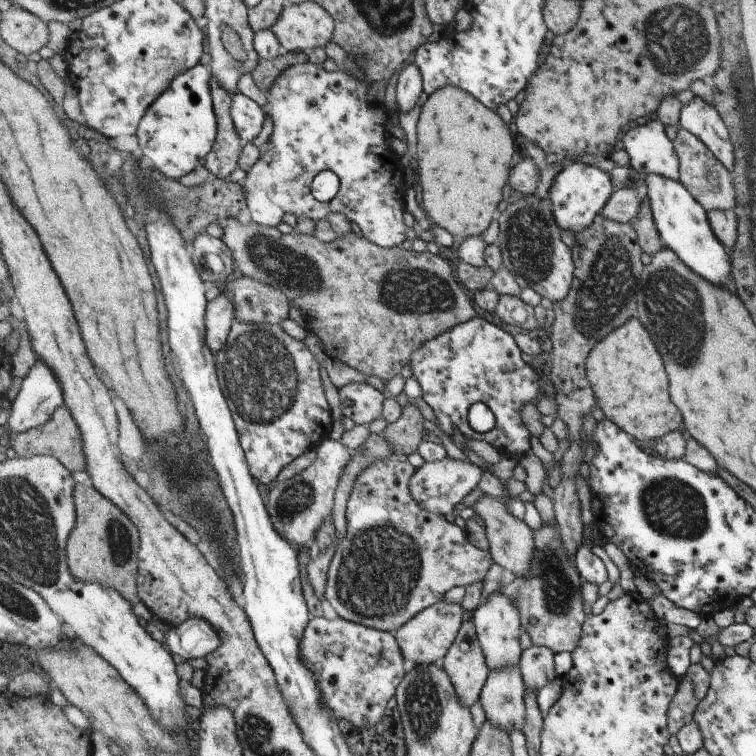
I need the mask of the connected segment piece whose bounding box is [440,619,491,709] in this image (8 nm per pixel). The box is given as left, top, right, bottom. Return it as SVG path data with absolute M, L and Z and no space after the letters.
M473 619L462 624L455 644L440 665L451 677L459 702L465 708L473 708L477 702L480 702L482 690L491 670Z

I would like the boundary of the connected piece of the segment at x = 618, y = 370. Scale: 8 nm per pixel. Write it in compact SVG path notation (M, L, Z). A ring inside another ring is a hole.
M636 316L612 330L607 338L595 346L586 362L586 370L606 419L626 431L631 438L647 442L668 432L677 431L677 426L681 424L681 416L669 400L671 374L665 376L667 358L663 358L663 350L659 350L655 334L651 334L647 326L643 328L643 322L639 322ZM667 378L669 378L669 394L667 394Z

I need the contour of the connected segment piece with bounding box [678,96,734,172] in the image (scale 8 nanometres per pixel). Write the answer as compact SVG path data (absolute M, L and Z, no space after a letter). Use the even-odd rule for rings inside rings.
M695 96L688 104L680 107L679 128L693 133L729 172L734 163L733 147L717 108Z

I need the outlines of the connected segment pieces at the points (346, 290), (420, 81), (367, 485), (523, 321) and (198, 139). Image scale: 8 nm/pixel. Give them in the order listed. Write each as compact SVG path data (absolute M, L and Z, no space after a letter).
M231 217L222 227L224 233L221 238L232 252L242 276L282 290L290 299L290 306L301 310L307 322L306 330L319 337L325 354L363 375L376 376L384 381L395 378L405 364L410 364L414 350L477 316L468 292L455 280L449 261L429 251L419 253L401 246L380 247L358 231L340 234L337 240L324 243L315 235L297 231L283 234L279 228L263 226L253 220L243 224L237 217Z
M411 60L402 69L397 82L397 113L413 110L424 92L424 76L419 65Z
M396 455L391 456L389 459L381 459L375 462L375 464L369 464L358 476L346 510L348 527L343 540L339 542L336 548L333 562L330 564L328 585L326 586L326 598L339 617L360 625L395 634L396 630L401 629L407 621L417 616L422 610L441 602L451 588L455 588L455 586L471 586L475 582L482 582L483 578L487 576L487 570L496 563L490 550L481 550L470 541L467 530L459 529L459 526L456 526L454 523L451 524L445 516L436 515L417 502L410 489L410 480L416 472L417 470L403 456Z
M501 295L494 314L507 324L517 325L527 330L543 327L536 317L536 307L527 304L520 296Z
M203 64L180 74L170 89L151 105L140 122L137 138L143 159L168 178L179 180L193 172L215 146L218 118L211 92L211 80L211 68Z

